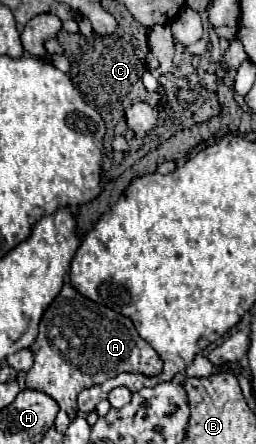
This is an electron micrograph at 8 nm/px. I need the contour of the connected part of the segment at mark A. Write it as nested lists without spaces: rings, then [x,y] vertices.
[[[65,281],[61,293],[43,313],[39,337],[31,345],[31,351],[35,365],[27,371],[27,387],[45,391],[71,419],[77,415],[77,395],[85,387],[103,383],[123,371],[159,375],[163,367],[155,349],[141,339],[139,333],[135,335],[135,325],[131,319],[121,315],[119,327],[119,313],[87,299],[69,281]]]

